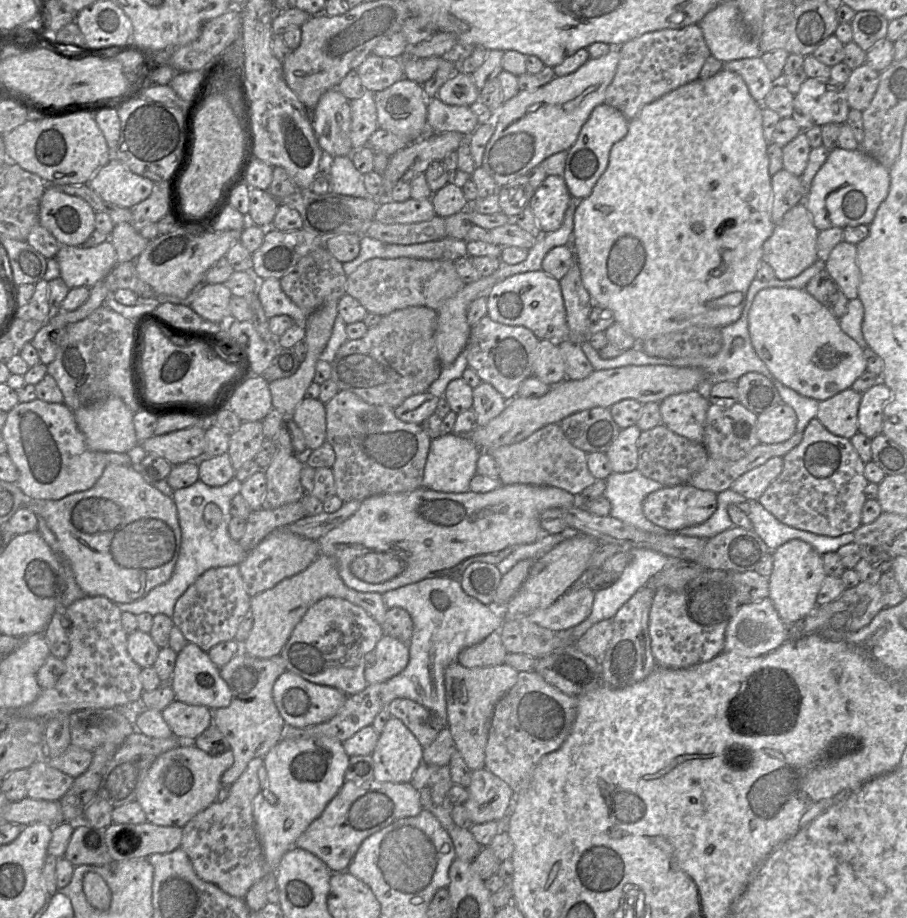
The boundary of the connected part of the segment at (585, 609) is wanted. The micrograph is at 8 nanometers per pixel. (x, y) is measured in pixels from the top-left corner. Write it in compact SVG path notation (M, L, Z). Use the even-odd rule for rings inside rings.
M589 587L569 590L546 608L537 609L527 618L553 631L566 630L583 622L591 613L595 592Z

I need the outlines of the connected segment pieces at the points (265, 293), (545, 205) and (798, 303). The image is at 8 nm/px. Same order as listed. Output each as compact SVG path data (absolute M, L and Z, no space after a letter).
M267 278L258 281L257 295L268 319L277 315L287 315L294 323L302 324L305 328L308 315L285 294L279 279Z
M549 175L544 179L529 203L542 234L555 232L561 227L571 200L562 176Z
M771 287L760 290L749 311L748 328L753 348L769 371L802 396L826 400L852 388L854 381L867 370L863 348L842 331L839 319L805 289Z

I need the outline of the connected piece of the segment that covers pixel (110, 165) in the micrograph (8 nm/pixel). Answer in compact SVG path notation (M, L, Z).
M112 157L87 184L103 200L131 209L151 194L155 182L135 174Z

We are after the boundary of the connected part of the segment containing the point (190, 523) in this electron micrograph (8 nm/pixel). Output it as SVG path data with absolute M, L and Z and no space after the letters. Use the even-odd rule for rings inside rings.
M235 477L220 487L210 487L198 479L189 487L173 491L172 499L177 507L181 530L181 547L172 576L167 582L154 587L141 599L117 604L121 612L130 612L135 616L147 612L152 616L164 614L172 618L177 600L206 570L214 567L239 565L244 560L249 551L245 551L238 541L232 539L228 531L232 518L230 504L233 497L240 493L241 485L242 482ZM208 503L216 504L222 512L221 521L214 529L209 529L203 518L203 511Z

